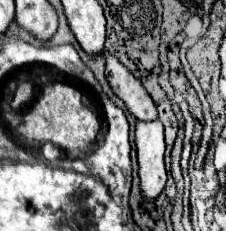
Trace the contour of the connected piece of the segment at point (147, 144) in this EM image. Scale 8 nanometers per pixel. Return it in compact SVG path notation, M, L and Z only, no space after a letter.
M160 120L136 122L136 154L138 154L138 174L140 190L148 200L154 200L166 184L164 168L164 124Z

